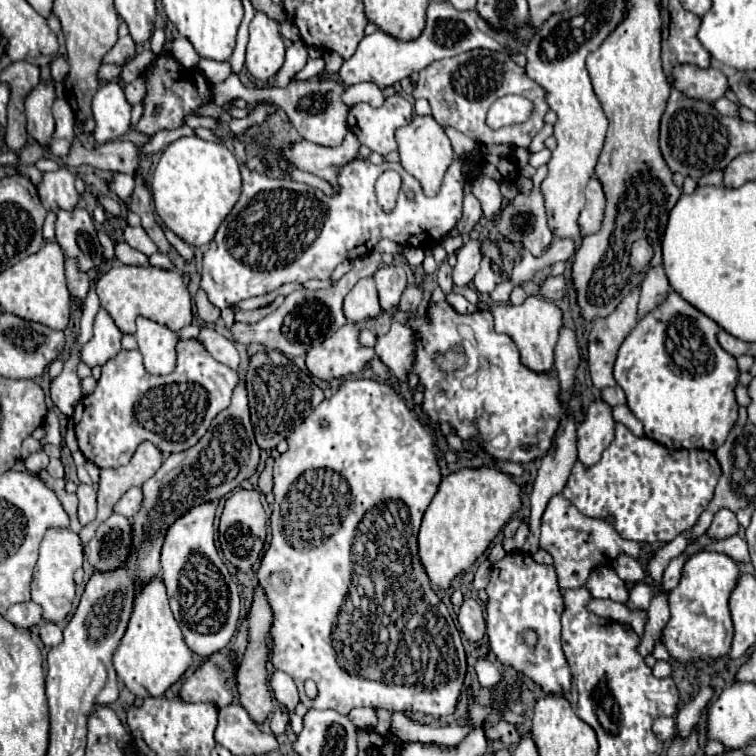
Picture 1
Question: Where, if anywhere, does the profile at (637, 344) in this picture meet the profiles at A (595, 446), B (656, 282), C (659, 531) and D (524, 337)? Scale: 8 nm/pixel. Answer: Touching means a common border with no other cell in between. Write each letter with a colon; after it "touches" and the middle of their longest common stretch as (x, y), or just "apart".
A: apart
B: touches (657, 307)
C: touches (677, 448)
D: apart

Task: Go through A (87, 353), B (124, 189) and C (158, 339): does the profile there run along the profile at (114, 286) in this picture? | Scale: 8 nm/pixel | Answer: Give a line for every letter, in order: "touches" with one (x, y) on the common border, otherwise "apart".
A: touches (112, 319)
B: apart
C: touches (154, 321)

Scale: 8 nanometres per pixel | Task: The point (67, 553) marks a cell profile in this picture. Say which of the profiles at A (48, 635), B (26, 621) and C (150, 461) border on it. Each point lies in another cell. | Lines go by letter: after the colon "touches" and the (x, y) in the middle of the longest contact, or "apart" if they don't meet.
A: touches (51, 621)
B: touches (41, 608)
C: touches (80, 539)

